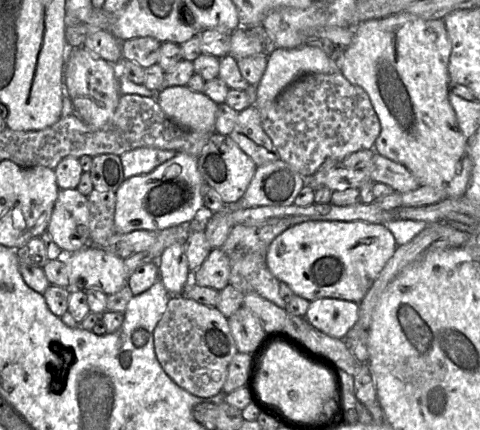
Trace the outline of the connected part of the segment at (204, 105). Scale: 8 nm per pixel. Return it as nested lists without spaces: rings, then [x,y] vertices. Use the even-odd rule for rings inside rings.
[[[185,86],[160,90],[156,100],[165,115],[180,127],[205,133],[215,132],[218,104],[205,93],[194,92]]]

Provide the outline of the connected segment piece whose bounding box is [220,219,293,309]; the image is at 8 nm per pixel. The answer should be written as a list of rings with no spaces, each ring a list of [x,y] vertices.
[[[289,219],[268,220],[262,226],[234,225],[225,243],[220,247],[230,262],[229,284],[241,292],[255,292],[278,307],[286,309],[287,304],[280,296],[280,281],[270,272],[266,263],[268,247],[273,239],[293,226]]]

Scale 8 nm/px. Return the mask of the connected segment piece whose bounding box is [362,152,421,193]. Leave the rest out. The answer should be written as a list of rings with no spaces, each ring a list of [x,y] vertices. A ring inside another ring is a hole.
[[[375,152],[368,166],[362,169],[370,181],[381,182],[391,186],[400,193],[417,189],[421,186],[418,179],[403,165]]]

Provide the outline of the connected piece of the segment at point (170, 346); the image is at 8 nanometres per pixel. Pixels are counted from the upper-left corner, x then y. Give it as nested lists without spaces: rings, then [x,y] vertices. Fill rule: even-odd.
[[[185,295],[170,297],[154,329],[154,348],[165,373],[180,388],[202,398],[222,391],[229,364],[238,352],[228,318],[216,307],[200,304]]]

